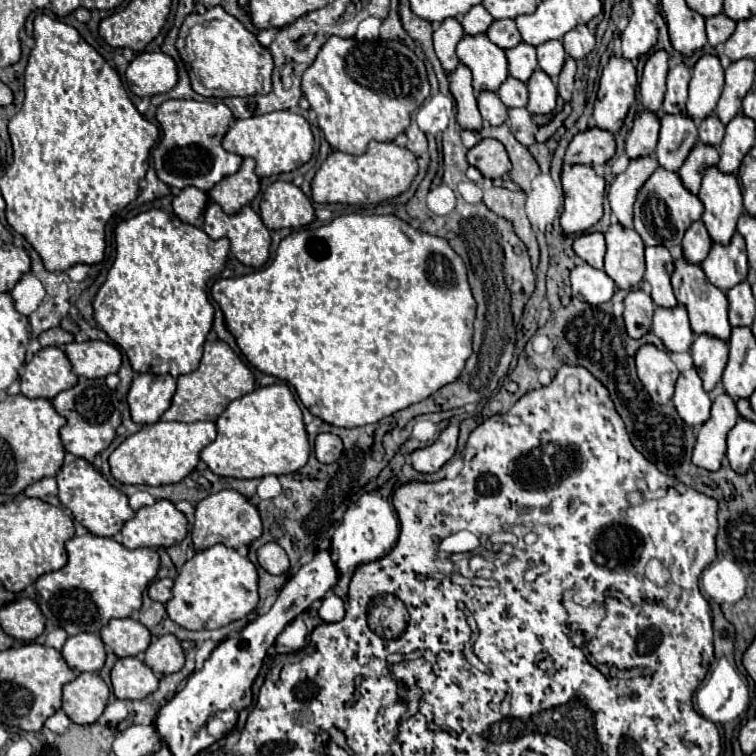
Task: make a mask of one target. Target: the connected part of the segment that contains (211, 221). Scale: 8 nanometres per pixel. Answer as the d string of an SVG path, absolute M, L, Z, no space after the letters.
M210 203L206 207L204 213L204 225L202 229L212 237L212 239L222 239L228 237L230 239L230 251L234 253L234 257L238 261L242 261L248 267L262 267L268 257L270 257L270 231L268 227L262 223L260 215L252 211L252 207L244 207L242 211L234 213L234 215L226 215L222 211L222 207L218 203Z

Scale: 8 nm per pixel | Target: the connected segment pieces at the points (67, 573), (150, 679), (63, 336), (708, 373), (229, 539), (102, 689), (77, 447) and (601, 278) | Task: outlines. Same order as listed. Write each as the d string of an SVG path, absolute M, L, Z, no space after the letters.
M92 533L68 539L66 551L68 563L58 571L42 575L36 581L36 589L42 597L38 605L46 619L62 627L68 635L78 635L82 631L96 635L110 619L130 617L142 607L142 595L160 567L156 549L126 549L112 537L98 537Z
M122 657L112 669L112 687L118 699L144 699L158 689L158 679L138 657Z
M54 327L54 329L44 331L44 333L38 337L38 341L40 341L42 347L52 347L52 345L54 345L54 347L64 349L70 341L74 341L74 337L72 337L72 333L64 331L62 327Z
M698 335L694 339L690 355L694 369L702 379L704 391L710 393L722 379L728 361L728 343L716 343L716 339L708 339L708 335Z
M222 489L218 493L212 493L196 505L192 541L198 551L208 549L216 543L224 543L226 547L240 549L244 545L250 545L260 535L262 535L262 521L258 509L242 493L234 489Z
M80 673L74 681L64 685L62 709L80 725L92 725L100 719L108 705L110 689L98 673Z
M80 377L72 389L56 395L52 403L54 409L68 421L60 431L60 437L66 451L70 451L72 455L82 457L86 461L94 461L94 457L114 441L116 429L120 425L120 409L116 391L108 389L104 379Z
M582 263L572 269L572 293L578 299L584 299L590 305L602 305L612 299L616 285L600 269Z

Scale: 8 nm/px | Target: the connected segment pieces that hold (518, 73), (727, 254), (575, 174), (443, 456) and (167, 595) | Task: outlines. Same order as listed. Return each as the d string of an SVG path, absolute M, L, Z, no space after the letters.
M520 43L520 47L514 47L512 51L506 51L508 65L510 65L510 75L518 81L528 81L530 75L538 69L536 61L536 49L528 47L526 43Z
M736 233L728 247L712 245L708 259L704 259L702 263L702 271L706 273L708 281L724 293L734 285L744 283L748 279L750 267L748 267L742 235Z
M568 167L562 171L562 189L562 233L582 235L602 219L604 179L598 177L592 167Z
M458 425L446 427L440 437L410 455L410 463L420 473L436 473L454 453L456 453L456 441L458 441Z
M158 579L150 585L148 589L148 595L152 601L158 601L158 603L166 603L172 599L172 585L174 581L172 579Z

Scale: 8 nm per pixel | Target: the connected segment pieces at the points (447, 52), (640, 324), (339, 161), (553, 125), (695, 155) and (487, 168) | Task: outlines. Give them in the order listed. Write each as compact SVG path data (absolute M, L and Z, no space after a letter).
M446 19L434 29L434 49L446 75L450 75L460 63L456 55L456 45L462 37L464 37L464 29L456 19Z
M642 289L638 291L630 291L624 299L624 327L626 333L632 339L640 339L644 337L650 327L652 327L652 315L656 305L652 303L652 297L646 295Z
M372 141L368 151L360 157L334 151L322 163L312 179L312 199L316 203L348 203L348 205L374 205L404 193L418 173L418 163L412 151L398 147L392 141Z
M564 105L564 109L548 123L548 125L544 125L544 127L540 127L538 129L538 133L536 133L536 141L538 143L544 143L544 141L548 141L554 133L556 133L556 129L564 123L564 119L570 115L570 105Z
M700 143L692 149L692 155L688 155L688 159L684 161L684 167L680 169L680 179L682 185L690 191L690 193L698 193L700 183L702 183L702 175L708 167L716 167L720 161L720 155L714 147L700 147Z
M484 139L476 147L472 147L468 151L468 163L488 179L500 179L512 169L504 145L496 143L496 139Z

